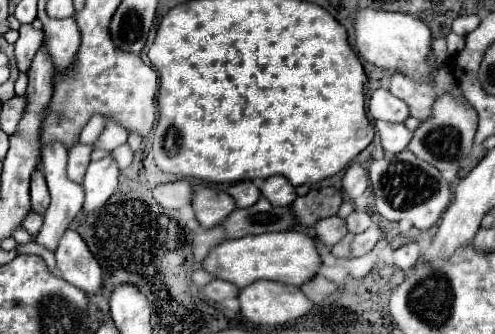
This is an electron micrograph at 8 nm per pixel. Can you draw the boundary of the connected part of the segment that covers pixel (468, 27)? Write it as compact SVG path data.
M474 14L472 15L463 15L454 20L451 26L451 30L458 35L465 36L474 28L477 27L479 23L474 20Z

